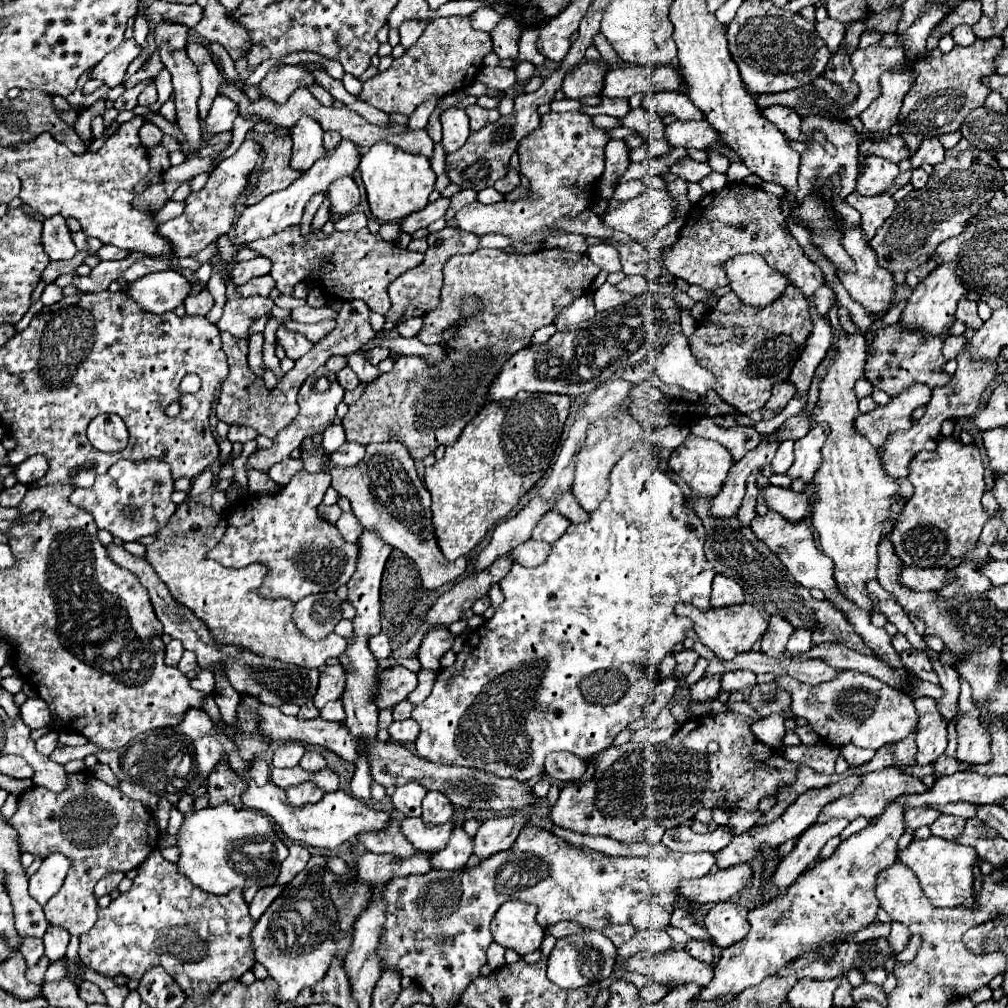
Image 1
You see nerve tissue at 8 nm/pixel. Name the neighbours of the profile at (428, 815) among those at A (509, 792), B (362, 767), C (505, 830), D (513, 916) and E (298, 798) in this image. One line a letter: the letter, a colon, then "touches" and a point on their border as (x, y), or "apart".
A: touches (445, 796)
B: apart
C: apart
D: apart
E: apart

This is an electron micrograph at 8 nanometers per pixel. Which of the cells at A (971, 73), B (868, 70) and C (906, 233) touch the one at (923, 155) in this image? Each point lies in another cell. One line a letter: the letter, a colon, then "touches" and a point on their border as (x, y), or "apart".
A: touches (920, 142)
B: apart
C: touches (943, 158)

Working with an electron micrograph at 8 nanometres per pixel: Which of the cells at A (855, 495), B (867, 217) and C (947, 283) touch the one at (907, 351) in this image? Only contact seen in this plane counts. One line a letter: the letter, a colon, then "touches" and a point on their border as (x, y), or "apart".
A: touches (865, 361)
B: apart
C: touches (920, 330)

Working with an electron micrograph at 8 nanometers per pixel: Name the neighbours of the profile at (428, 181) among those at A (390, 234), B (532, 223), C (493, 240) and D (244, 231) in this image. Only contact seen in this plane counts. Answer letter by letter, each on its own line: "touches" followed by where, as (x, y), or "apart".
A: touches (390, 221)
B: apart
C: apart
D: touches (359, 160)

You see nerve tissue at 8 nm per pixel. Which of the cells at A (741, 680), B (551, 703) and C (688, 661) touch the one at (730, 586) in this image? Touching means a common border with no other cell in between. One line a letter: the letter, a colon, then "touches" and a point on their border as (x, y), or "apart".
A: apart
B: touches (711, 590)
C: apart

